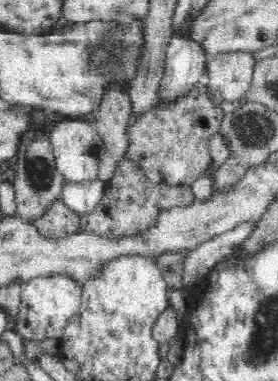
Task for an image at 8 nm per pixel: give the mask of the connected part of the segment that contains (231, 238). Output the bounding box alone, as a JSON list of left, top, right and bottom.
[180,221,255,289]

